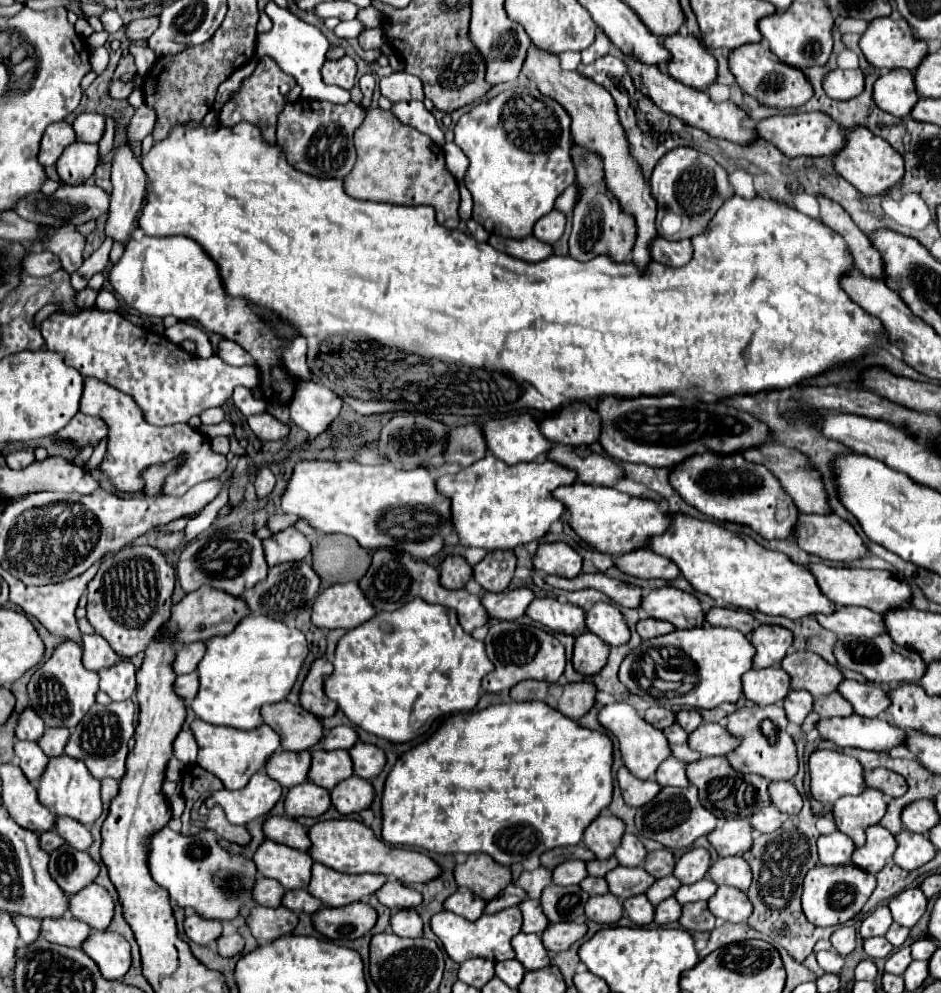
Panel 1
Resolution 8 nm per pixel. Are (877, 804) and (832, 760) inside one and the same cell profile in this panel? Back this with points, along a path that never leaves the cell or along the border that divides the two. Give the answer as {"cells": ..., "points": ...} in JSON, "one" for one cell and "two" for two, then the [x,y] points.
{"cells":"two","points":[[830,808],[835,804],[835,801],[841,800],[841,797],[859,796],[867,788]]}

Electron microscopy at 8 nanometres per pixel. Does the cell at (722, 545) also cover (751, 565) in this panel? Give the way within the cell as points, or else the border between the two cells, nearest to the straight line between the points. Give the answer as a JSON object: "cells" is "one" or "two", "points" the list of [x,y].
{"cells":"one","points":[[739,548]]}

